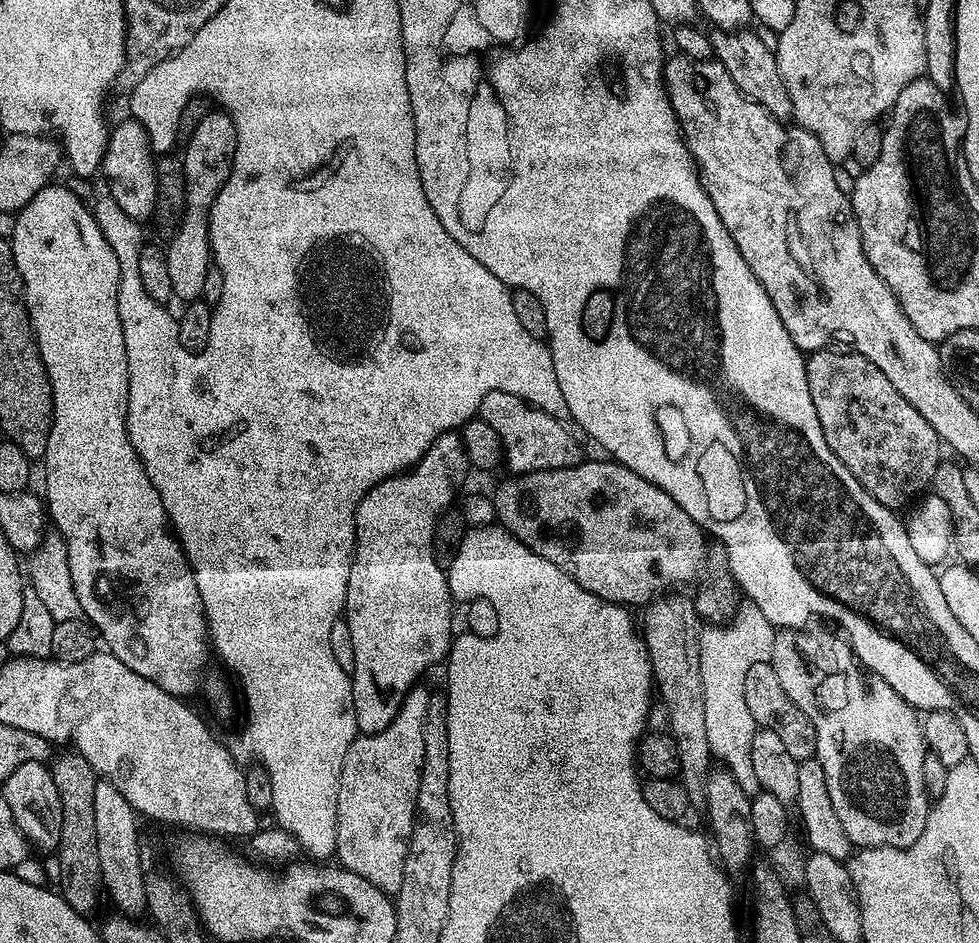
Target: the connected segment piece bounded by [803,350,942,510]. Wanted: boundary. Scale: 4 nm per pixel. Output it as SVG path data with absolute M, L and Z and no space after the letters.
M813 352L807 357L803 372L810 386L810 398L814 398L818 422L822 422L826 446L834 450L835 460L842 462L842 466L846 466L846 470L850 470L850 474L854 474L860 485L875 500L882 502L882 506L900 510L903 504L911 505L931 485L934 470L942 459L942 441L934 426L930 426L930 422L926 422L926 418L922 418L922 414L918 414L918 410L914 410L914 406L910 406L910 402L906 402L906 398L902 398L898 390L894 390L890 378L886 378L886 374L882 374L882 370L874 366L874 362L870 362L865 356L859 356L857 352Z

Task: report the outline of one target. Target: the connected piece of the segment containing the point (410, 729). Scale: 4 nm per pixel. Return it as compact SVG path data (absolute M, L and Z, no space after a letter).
M423 686L411 688L390 726L373 736L357 735L346 750L338 782L335 859L348 871L366 878L378 890L400 891L406 870L408 839L416 822L418 782L422 774L422 734L428 721L433 693Z

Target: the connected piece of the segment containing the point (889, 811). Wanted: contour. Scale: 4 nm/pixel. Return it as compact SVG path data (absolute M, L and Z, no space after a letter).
M785 628L777 631L770 663L774 674L778 674L778 682L782 682L782 690L786 690L790 702L794 702L794 706L798 706L802 710L802 714L806 714L806 718L810 718L810 722L814 726L816 731L815 759L819 760L822 770L826 774L826 790L830 790L830 802L834 802L834 814L838 814L838 822L842 822L842 830L846 830L850 842L857 849L909 848L914 842L918 842L918 834L922 834L922 830L928 821L928 809L930 807L928 795L922 786L922 762L926 755L926 745L921 717L918 715L917 709L911 708L882 678L869 675L867 677L868 684L864 681L864 676L866 677L865 669L857 660L856 654L847 639L841 638L839 635L836 635L837 637L831 636L828 632L808 631L795 628Z

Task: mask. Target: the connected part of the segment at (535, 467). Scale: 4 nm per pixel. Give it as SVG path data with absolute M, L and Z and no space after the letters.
M502 390L486 394L480 403L478 416L488 423L494 434L498 434L502 460L505 465L508 463L509 473L541 472L551 468L569 468L581 463L581 446L574 442L567 427L557 417L546 414L541 408L532 407L514 394L506 394Z

